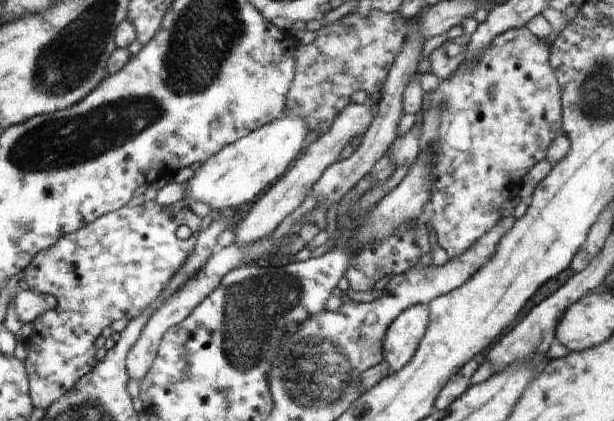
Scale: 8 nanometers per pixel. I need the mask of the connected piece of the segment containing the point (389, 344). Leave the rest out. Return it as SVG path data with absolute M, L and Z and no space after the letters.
M421 303L406 308L388 326L383 339L383 358L390 374L401 370L413 358L427 326L429 308Z

